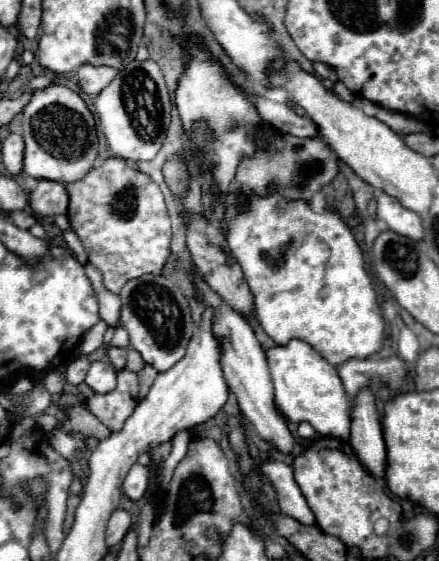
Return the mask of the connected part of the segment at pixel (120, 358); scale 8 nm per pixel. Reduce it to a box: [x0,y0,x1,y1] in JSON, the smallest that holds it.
[108,347,128,371]

